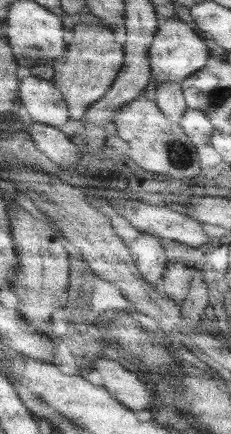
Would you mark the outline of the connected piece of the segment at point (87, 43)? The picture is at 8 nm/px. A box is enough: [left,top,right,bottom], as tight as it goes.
[51,20,124,120]

